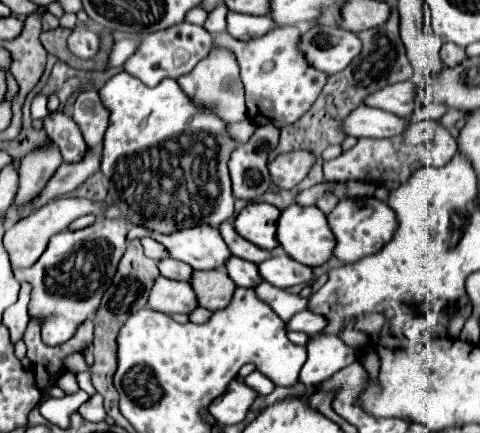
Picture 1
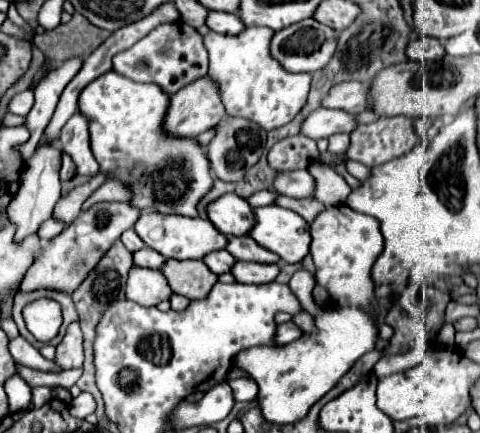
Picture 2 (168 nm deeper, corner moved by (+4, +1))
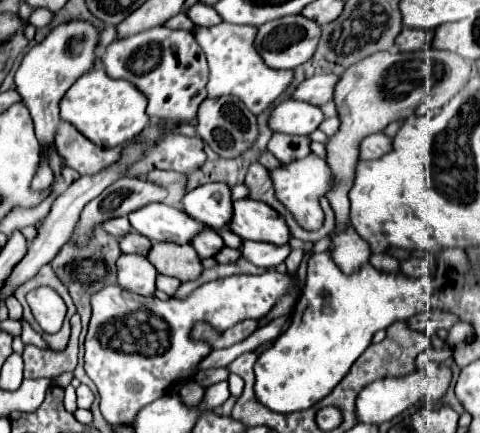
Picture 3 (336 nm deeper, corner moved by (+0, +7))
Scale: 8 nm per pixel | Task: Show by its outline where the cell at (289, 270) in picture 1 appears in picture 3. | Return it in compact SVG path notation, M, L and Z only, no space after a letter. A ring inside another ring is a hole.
M223 247L223 249L219 249L217 253L215 253L215 261L217 263L231 263L231 261L237 261L239 259L239 251L237 249L231 249L231 247Z

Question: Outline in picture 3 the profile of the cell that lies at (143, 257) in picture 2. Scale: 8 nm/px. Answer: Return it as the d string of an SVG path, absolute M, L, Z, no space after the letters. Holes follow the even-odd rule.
M135 231L123 235L119 239L119 249L121 253L135 253L135 255L147 255L147 249L151 247L151 241Z

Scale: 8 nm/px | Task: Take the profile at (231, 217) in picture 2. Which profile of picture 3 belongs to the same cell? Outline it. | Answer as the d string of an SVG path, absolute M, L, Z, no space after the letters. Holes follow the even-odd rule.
M207 183L201 185L181 199L183 211L195 221L211 227L215 231L227 227L231 219L231 193L225 183Z

